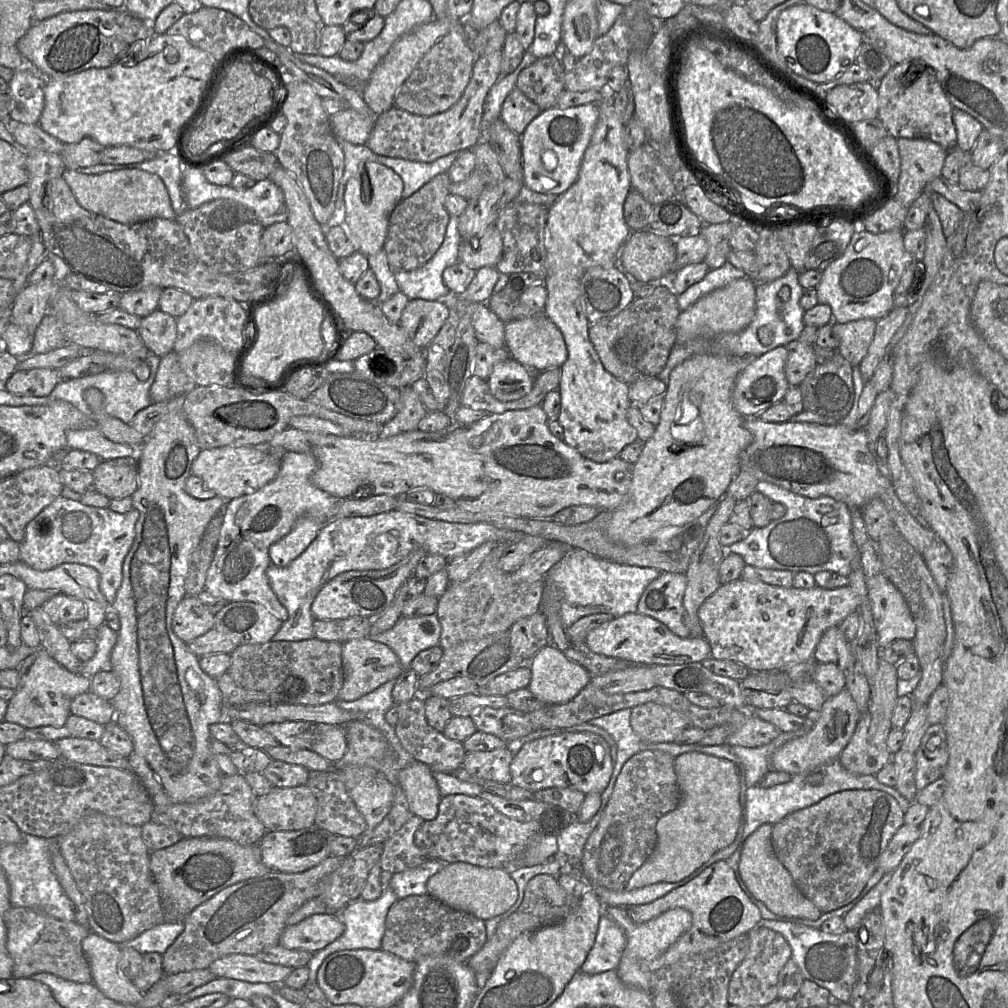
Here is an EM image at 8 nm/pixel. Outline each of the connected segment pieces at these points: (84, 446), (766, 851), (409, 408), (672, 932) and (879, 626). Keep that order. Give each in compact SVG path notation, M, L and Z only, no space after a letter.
M97 427L70 430L66 439L67 449L93 453L102 461L128 456L136 457L138 449L127 444L112 442Z
M763 824L746 839L739 863L744 883L756 899L779 916L818 919L822 912L800 892L789 871L777 858L772 846L772 830L772 824Z
M405 386L399 388L401 392L401 408L398 413L388 422L384 423L378 437L387 438L403 432L418 429L418 423L424 418L427 410L418 394Z
M604 907L604 912L623 930L626 936L626 946L616 969L619 978L625 984L650 991L653 972L647 968L649 962L663 953L690 928L691 913L684 908L673 908L648 922L637 924L629 918L625 907Z
M880 572L867 580L867 589L878 646L885 648L899 639L913 641L915 622L896 586Z

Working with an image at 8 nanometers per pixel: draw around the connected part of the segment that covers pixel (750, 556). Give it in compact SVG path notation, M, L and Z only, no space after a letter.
M759 481L756 490L771 501L785 505L786 513L763 528L753 527L742 540L726 548L726 552L740 555L747 565L766 569L800 571L815 574L830 571L847 576L860 549L854 542L851 510L829 496L812 499L793 493L776 484Z

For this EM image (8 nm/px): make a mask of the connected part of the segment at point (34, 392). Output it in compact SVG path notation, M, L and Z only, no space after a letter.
M59 369L15 370L5 382L5 390L21 396L49 396L63 379Z

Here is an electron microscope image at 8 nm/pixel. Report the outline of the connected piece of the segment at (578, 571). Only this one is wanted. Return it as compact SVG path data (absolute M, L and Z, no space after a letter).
M571 547L562 559L546 573L543 584L544 587L546 585L554 586L559 591L561 618L563 623L569 627L581 617L591 614L606 613L617 617L629 612L636 612L643 591L660 574L661 571L655 568L621 564L596 557L583 549Z

